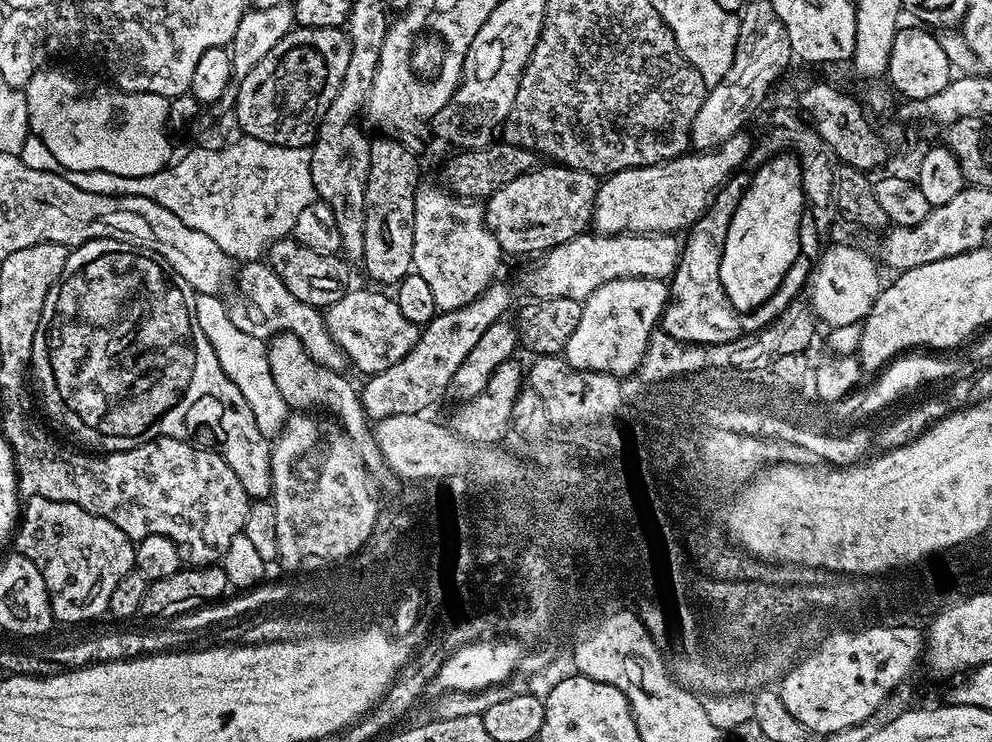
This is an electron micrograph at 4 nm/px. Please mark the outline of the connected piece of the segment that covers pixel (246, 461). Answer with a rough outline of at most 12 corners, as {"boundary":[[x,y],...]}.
{"boundary":[[121,240],[71,249],[31,371],[104,452],[210,448],[253,501],[272,440],[191,286]]}

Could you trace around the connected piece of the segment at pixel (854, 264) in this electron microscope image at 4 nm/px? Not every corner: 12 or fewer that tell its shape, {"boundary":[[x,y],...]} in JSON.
{"boundary":[[821,251],[810,301],[830,328],[859,324],[880,296],[875,259]]}

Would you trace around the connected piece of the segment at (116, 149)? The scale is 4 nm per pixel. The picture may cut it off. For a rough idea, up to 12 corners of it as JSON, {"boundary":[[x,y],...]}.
{"boundary":[[52,67],[23,91],[61,169],[169,167],[169,97]]}

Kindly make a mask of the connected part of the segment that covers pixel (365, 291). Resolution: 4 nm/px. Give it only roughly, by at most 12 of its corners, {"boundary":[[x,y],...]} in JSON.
{"boundary":[[387,291],[344,293],[323,313],[363,374],[402,362],[421,325]]}

